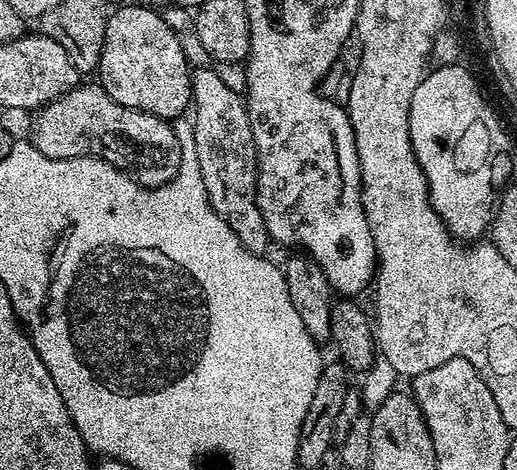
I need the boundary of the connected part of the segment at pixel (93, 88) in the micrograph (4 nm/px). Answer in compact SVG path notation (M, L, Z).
M78 83L77 87L46 104L36 116L31 143L47 158L62 160L76 156L98 156L99 159L115 164L122 170L128 169L130 167L128 164L134 164L138 168L135 179L143 188L163 186L171 178L175 178L181 165L181 137L174 130L172 123L161 120L155 114L123 107L119 102L115 102L115 98L111 98L111 94L105 92L100 83Z

